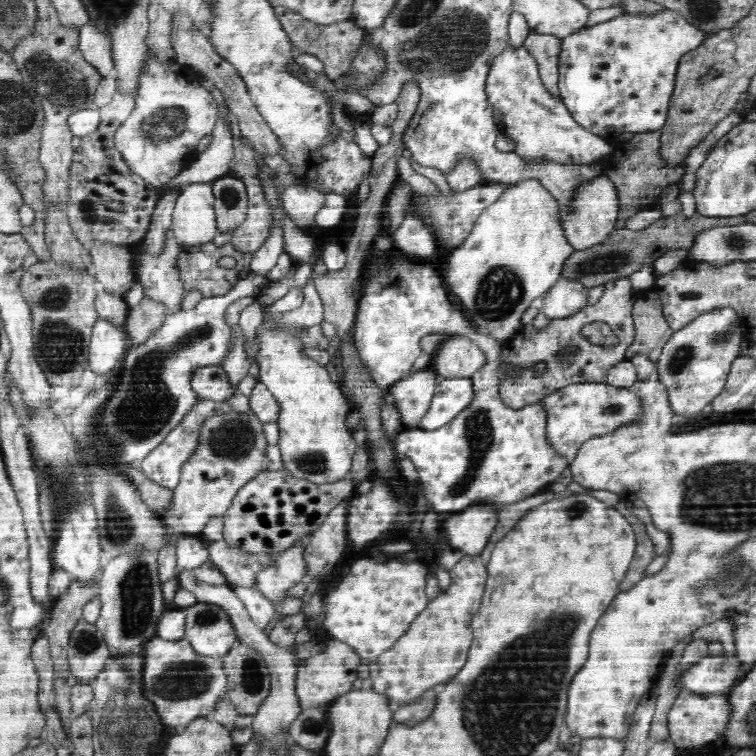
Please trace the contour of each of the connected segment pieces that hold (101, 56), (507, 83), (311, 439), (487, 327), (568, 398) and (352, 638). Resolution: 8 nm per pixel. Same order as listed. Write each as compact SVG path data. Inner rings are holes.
M86 22L79 30L78 47L84 59L94 65L102 77L113 74L111 43L106 34L96 30L91 22Z
M508 47L493 60L485 91L489 105L501 112L497 122L500 133L509 133L516 147L513 154L524 160L554 160L558 164L588 164L610 156L615 145L580 126L559 97L546 90L538 63L526 47Z
M312 280L304 288L305 297L297 311L286 312L280 323L286 330L263 330L258 326L256 364L259 381L277 397L281 405L278 415L278 446L282 453L283 466L292 476L314 484L330 484L344 479L350 472L358 445L346 418L353 409L339 383L330 379L325 366L306 356L302 339L296 333L300 329L319 325L323 320L323 302Z
M534 177L522 180L510 186L482 215L476 218L471 234L465 242L446 256L444 267L445 279L450 292L462 305L466 317L482 333L489 333L497 340L506 342L522 327L522 316L532 302L543 294L544 315L552 319L562 319L580 312L588 306L589 288L577 280L561 278L561 268L575 251L566 241L566 234L561 225L562 209L552 193Z
M606 382L569 384L546 395L541 404L544 404L546 413L546 440L568 462L574 460L580 446L591 437L614 432L620 424L630 424L642 414L638 393L629 388L610 386Z
M354 562L350 576L342 577L338 586L324 596L323 630L350 645L364 665L375 662L394 646L430 602L424 593L426 574L428 572L422 570L422 564L418 562L412 562L408 572L402 570L402 574L398 574L396 562Z

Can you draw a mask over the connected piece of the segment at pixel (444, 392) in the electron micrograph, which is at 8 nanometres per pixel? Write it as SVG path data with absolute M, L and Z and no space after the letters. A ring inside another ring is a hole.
M470 378L444 379L435 388L429 409L422 417L419 428L436 430L450 424L464 408L468 408L474 400L474 387Z

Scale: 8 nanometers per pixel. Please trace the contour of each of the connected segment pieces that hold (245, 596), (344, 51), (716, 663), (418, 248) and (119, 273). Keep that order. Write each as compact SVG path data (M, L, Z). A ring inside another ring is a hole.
M234 586L233 589L244 603L252 622L261 631L268 631L278 615L273 602L261 593L258 586Z
M283 6L274 7L274 13L282 23L282 30L288 33L293 48L300 53L314 55L322 61L324 73L332 81L350 68L354 54L358 52L359 44L362 44L362 32L364 32L364 29L356 25L354 21L348 20L327 25L316 24Z
M704 656L690 666L682 678L680 685L696 694L720 694L737 685L744 674L748 674L755 664L740 663L735 656Z
M414 212L406 214L402 223L395 230L392 240L394 249L414 258L426 258L432 256L435 251L435 241L430 228L423 220L415 216Z
M93 243L88 250L96 269L94 280L102 282L108 294L125 298L134 284L134 254L126 248L104 243Z

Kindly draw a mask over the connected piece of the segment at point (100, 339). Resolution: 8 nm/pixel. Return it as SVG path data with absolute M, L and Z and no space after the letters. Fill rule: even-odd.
M99 318L92 330L89 344L90 370L100 376L114 370L122 354L125 354L127 340L124 327L112 325L110 321Z

